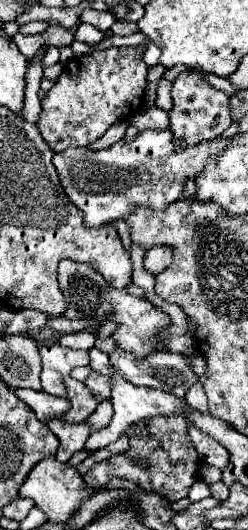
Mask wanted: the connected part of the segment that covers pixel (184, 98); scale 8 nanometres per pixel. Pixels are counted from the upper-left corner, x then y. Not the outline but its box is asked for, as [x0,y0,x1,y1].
[169,72,231,146]

